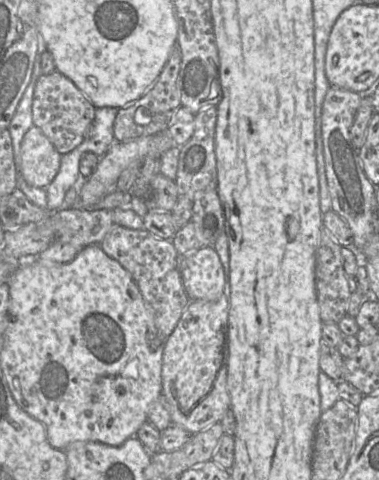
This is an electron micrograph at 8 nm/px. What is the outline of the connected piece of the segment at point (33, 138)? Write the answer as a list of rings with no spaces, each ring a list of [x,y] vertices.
[[[33,125],[21,141],[18,173],[29,185],[46,188],[58,173],[60,162],[61,154]]]

